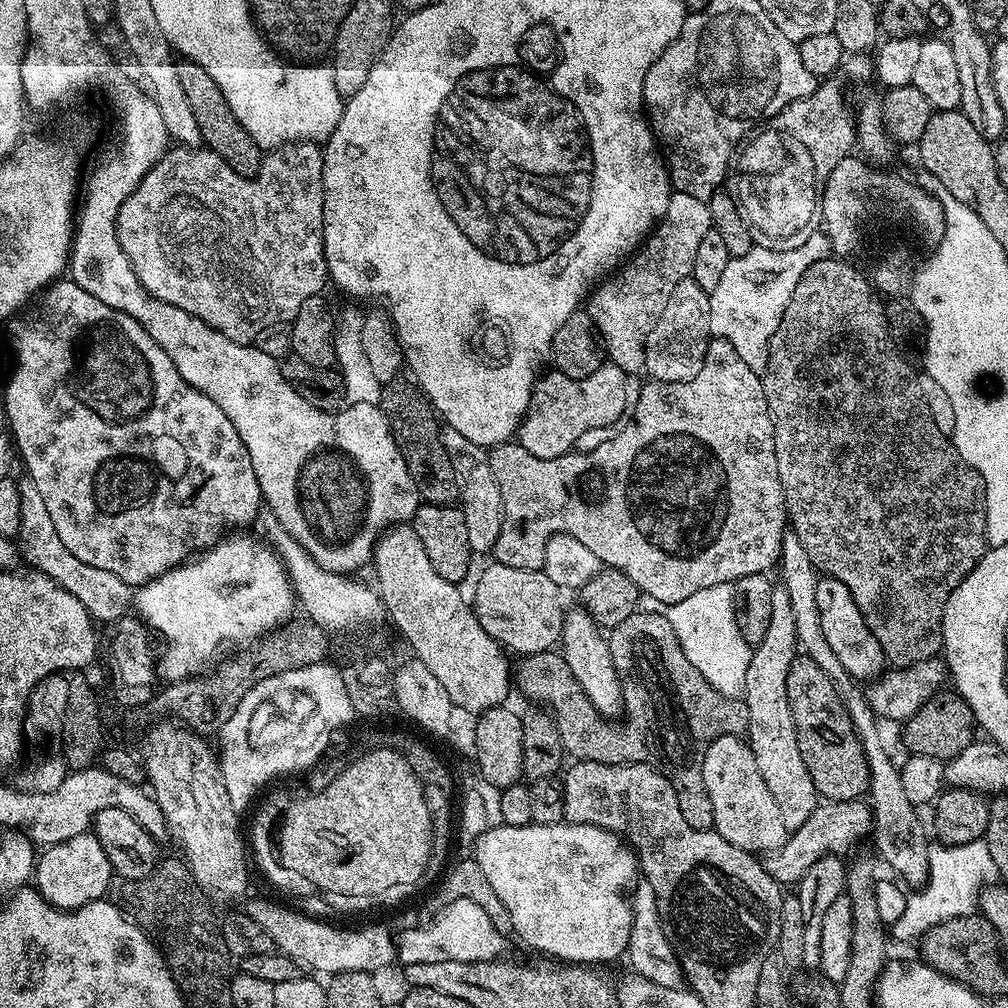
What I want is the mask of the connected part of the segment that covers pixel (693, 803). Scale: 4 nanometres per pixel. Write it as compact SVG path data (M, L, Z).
M637 611L626 618L618 627L611 629L608 636L610 658L614 658L614 666L620 675L620 686L624 696L622 721L616 724L611 719L599 716L590 706L590 698L578 686L574 674L570 674L570 666L566 666L564 657L559 651L525 655L521 664L514 668L514 684L526 699L543 706L551 712L556 722L558 734L562 734L562 746L569 757L590 762L606 762L607 764L651 764L660 769L660 773L674 786L674 794L678 798L678 810L682 810L682 818L695 828L712 828L712 803L702 778L702 762L704 751L723 736L743 737L748 730L748 711L743 699L734 696L723 696L694 666L690 666L690 658L680 648L678 638L660 612Z

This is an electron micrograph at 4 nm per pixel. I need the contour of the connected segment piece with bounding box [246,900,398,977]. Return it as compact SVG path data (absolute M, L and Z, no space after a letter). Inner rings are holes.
M252 900L246 905L246 911L266 934L270 934L277 953L293 958L301 969L309 968L309 973L328 972L329 977L339 972L366 972L377 974L388 968L398 956L398 948L388 937L388 932L378 925L369 928L335 928L324 920L315 920L304 912L295 912L284 904L275 904L272 900Z

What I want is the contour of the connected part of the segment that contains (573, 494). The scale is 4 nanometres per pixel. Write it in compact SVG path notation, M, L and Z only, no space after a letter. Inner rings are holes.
M712 338L708 342L702 370L698 370L698 374L694 374L690 382L662 382L649 379L648 385L641 390L640 397L637 400L635 397L634 407L627 419L619 425L618 431L606 442L602 442L602 446L594 446L594 450L589 452L573 450L565 456L547 460L534 458L534 454L530 454L530 450L526 450L518 442L497 444L488 452L490 470L494 470L494 478L498 478L498 490L502 490L504 511L502 530L498 534L498 542L494 542L491 551L495 563L517 570L543 569L546 542L550 537L564 532L582 542L586 550L590 550L600 559L601 565L624 572L626 578L630 578L630 582L634 582L634 586L640 589L644 596L658 598L661 606L682 602L682 598L690 598L690 594L698 594L698 590L706 590L710 586L732 584L746 574L767 573L768 567L771 564L773 567L780 559L782 538L789 527L789 522L782 494L782 482L778 482L778 458L774 458L774 434L760 377L761 373L750 370L750 366L746 366L746 362L738 358L738 350L734 350L730 342Z

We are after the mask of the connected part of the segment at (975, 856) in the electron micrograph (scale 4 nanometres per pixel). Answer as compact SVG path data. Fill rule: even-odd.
M975 840L964 844L933 843L928 847L928 881L919 890L907 897L904 922L895 925L898 935L913 940L919 939L934 925L956 917L973 915L978 908L980 890L987 872L991 871L988 844ZM984 880L984 881L983 881Z

